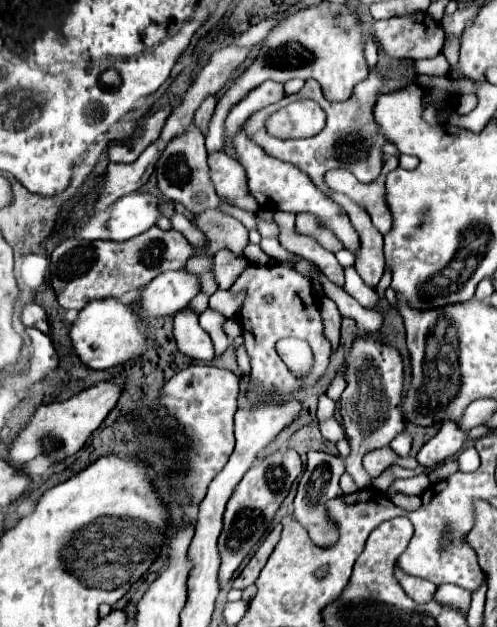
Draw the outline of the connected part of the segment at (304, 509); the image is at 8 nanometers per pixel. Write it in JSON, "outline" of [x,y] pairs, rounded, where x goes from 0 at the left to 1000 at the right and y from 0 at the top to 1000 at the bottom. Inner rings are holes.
{"outline":[[[640,719],[620,722],[616,748],[612,748],[608,764],[600,770],[600,786],[592,796],[592,828],[604,831],[604,837],[620,847],[624,860],[644,872],[672,869],[684,860],[684,847],[676,844],[676,831],[668,831],[668,825],[660,825],[664,818],[656,815],[656,799],[688,789],[688,783],[680,777],[680,764],[688,754],[692,754],[688,729],[672,729],[672,726],[640,722]]]}

